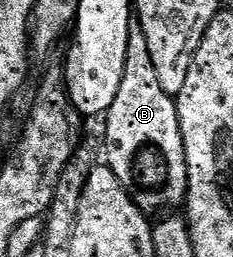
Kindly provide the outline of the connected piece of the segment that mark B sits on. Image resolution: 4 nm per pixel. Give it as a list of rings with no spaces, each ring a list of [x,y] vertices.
[[[134,19],[129,25],[129,42],[127,43],[127,63],[123,71],[123,83],[119,87],[119,95],[115,95],[115,103],[109,109],[107,114],[109,122],[105,125],[105,149],[103,145],[103,153],[109,156],[107,168],[114,173],[119,179],[119,183],[123,183],[123,187],[127,191],[129,198],[134,201],[146,215],[154,215],[160,209],[169,209],[165,211],[173,211],[176,205],[184,206],[189,196],[189,158],[187,156],[187,143],[181,134],[181,120],[177,114],[177,103],[174,98],[167,95],[167,91],[163,91],[163,87],[159,87],[159,75],[155,75],[155,63],[151,63],[151,51],[147,51],[147,35],[143,35],[143,27],[140,21]]]

